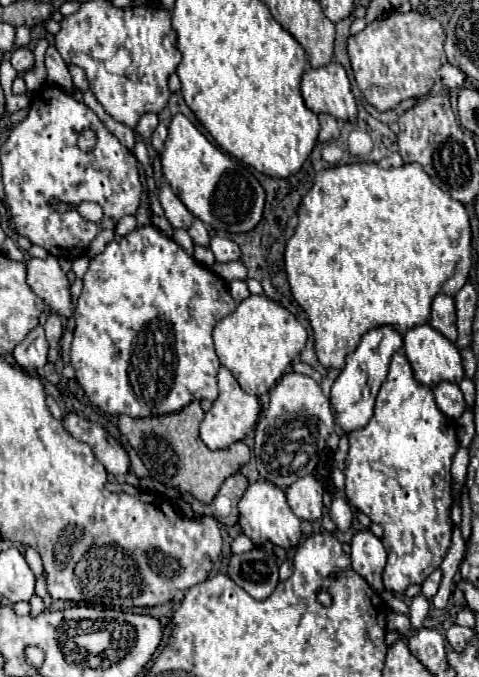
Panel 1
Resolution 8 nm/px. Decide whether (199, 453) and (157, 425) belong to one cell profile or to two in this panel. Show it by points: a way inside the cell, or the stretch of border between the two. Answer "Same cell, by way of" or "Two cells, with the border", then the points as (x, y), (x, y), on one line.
Same cell, by way of (178, 444)

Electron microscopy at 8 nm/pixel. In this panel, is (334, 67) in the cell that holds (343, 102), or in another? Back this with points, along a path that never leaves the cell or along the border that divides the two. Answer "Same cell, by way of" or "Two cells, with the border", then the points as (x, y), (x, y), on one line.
Same cell, by way of (338, 101), (340, 71)

